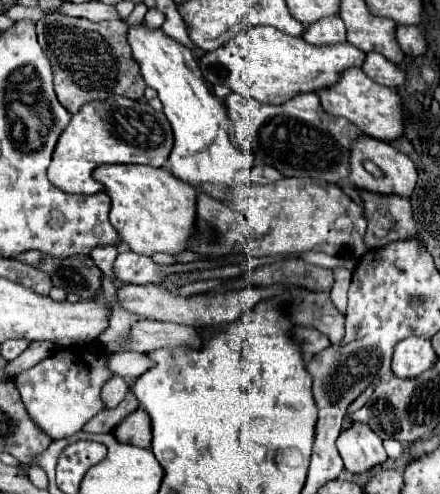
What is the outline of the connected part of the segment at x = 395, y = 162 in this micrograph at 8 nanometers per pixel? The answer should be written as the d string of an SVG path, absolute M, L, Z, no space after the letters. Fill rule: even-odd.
M361 136L355 144L353 144L353 150L351 150L351 174L349 174L349 180L355 188L359 190L369 190L369 192L375 192L375 194L397 194L397 196L405 196L409 198L413 194L413 188L417 184L417 168L415 164L411 162L409 156L401 154L399 150L395 150L391 144L387 142L381 142L381 140L373 140L369 136ZM365 160L371 160L375 162L383 172L385 172L385 178L373 178L365 168L363 168L363 162Z

